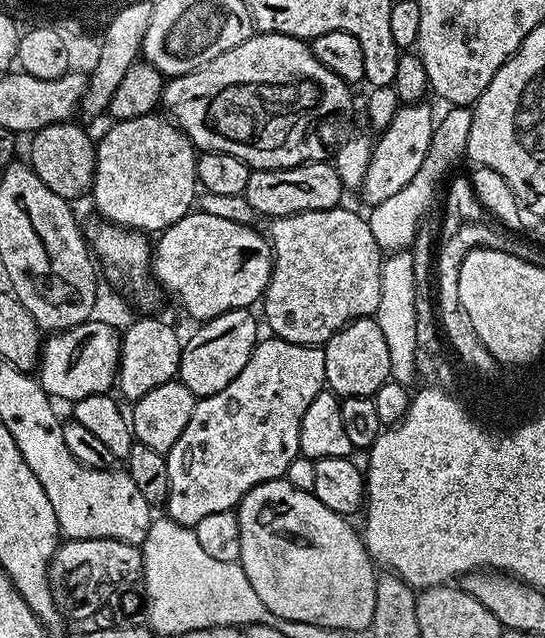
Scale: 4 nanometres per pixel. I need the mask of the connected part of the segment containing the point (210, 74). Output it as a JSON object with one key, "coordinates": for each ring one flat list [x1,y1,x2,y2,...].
{"coordinates":[[252,33,237,48,221,52,200,70,172,77,163,87,161,106,200,151,216,150,237,156,252,170,288,170,304,162,322,162,323,142,315,125,330,114,351,106,352,87,337,72,329,72,302,38,284,34]]}

